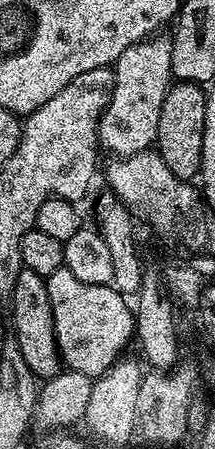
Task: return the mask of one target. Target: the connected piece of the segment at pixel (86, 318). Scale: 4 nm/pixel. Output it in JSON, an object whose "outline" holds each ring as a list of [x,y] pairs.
{"outline":[[[62,268],[45,278],[47,296],[51,299],[51,315],[55,323],[57,346],[64,368],[74,369],[91,378],[98,378],[116,361],[122,360],[129,341],[134,340],[133,309],[126,294],[112,285],[82,283]]]}

